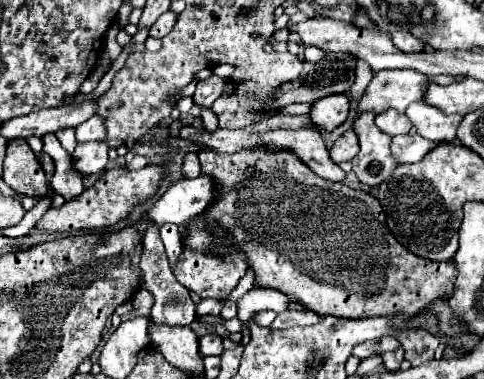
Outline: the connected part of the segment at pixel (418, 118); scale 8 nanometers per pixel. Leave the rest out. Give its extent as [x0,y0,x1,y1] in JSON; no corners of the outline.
[406,99,464,141]

